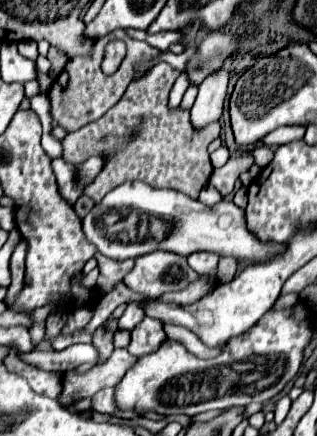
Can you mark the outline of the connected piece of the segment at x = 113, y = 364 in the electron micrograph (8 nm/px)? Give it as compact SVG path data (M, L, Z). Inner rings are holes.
M126 348L122 350L114 350L114 354L110 356L110 360L106 364L98 364L92 370L88 370L86 374L78 374L76 370L66 372L64 374L64 392L60 396L60 404L64 408L70 408L68 402L78 402L82 398L90 398L94 396L100 388L106 386L116 386L116 382L120 382L120 378L126 374L126 370L136 362L136 358L132 354L128 354Z

